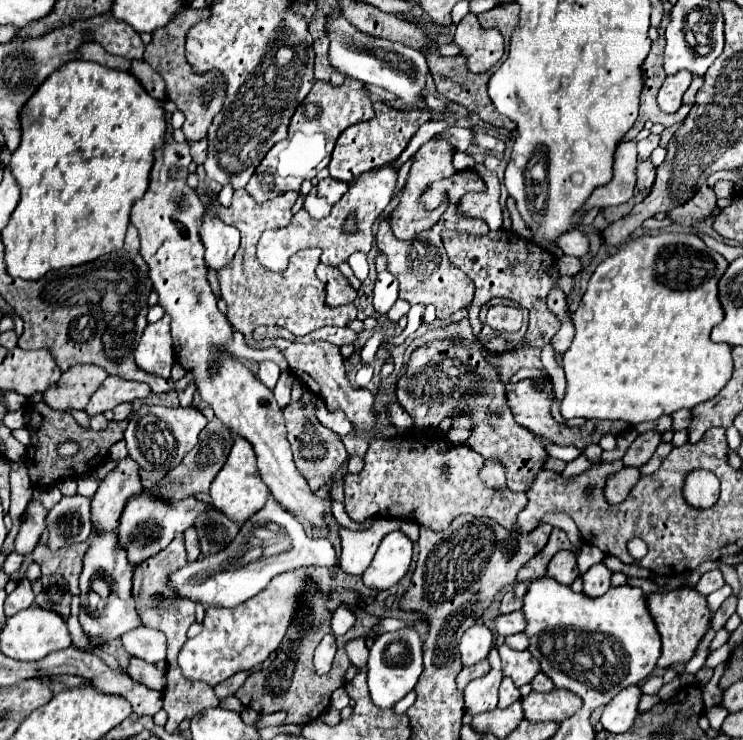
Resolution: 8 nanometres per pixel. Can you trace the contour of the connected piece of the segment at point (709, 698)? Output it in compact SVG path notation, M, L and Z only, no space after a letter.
M720 664L720 666L716 666L716 670L714 670L714 678L702 688L702 702L704 702L704 708L712 708L712 706L716 706L718 702L720 702L720 698L722 698L722 690L716 686L716 682L718 682L718 674L722 674L724 672L724 666L726 664Z

